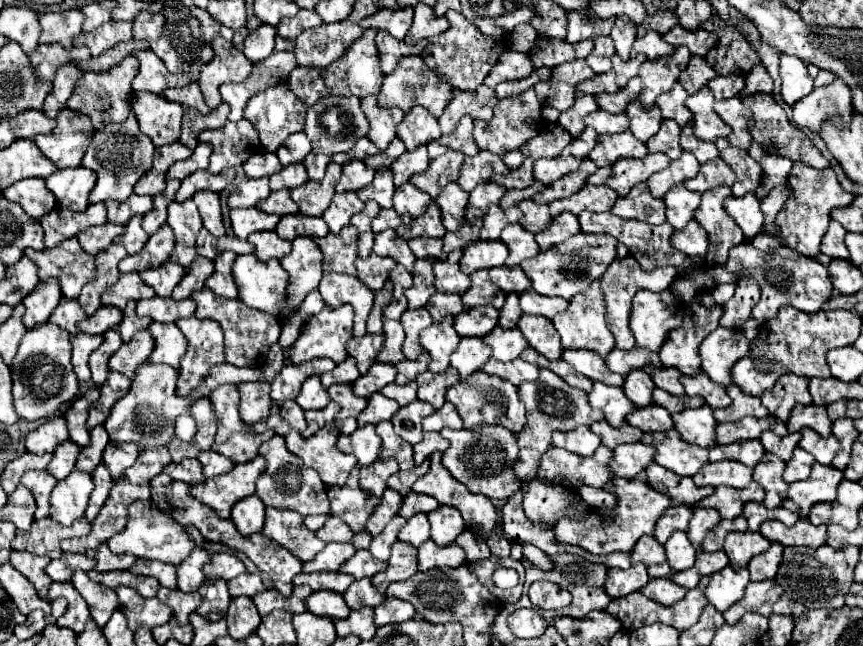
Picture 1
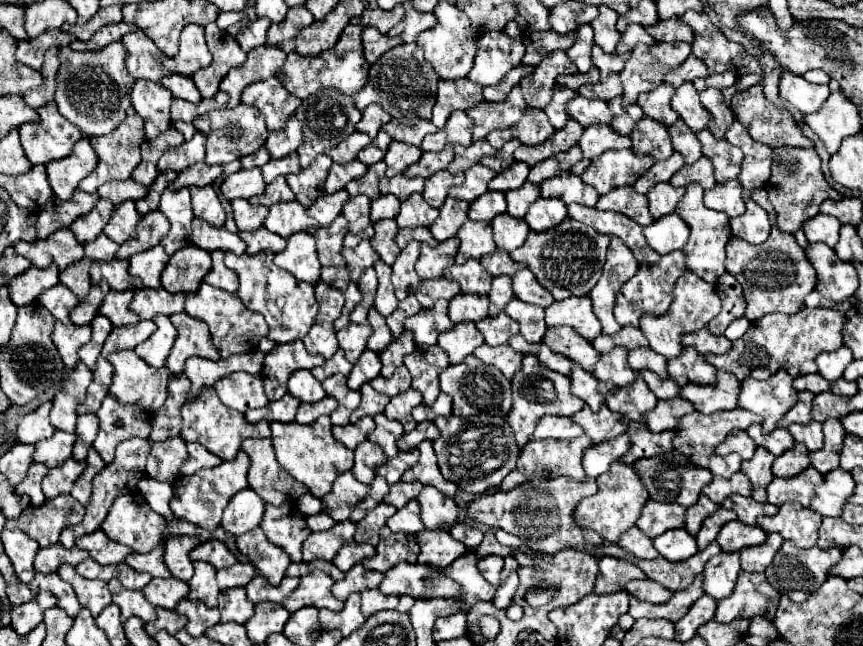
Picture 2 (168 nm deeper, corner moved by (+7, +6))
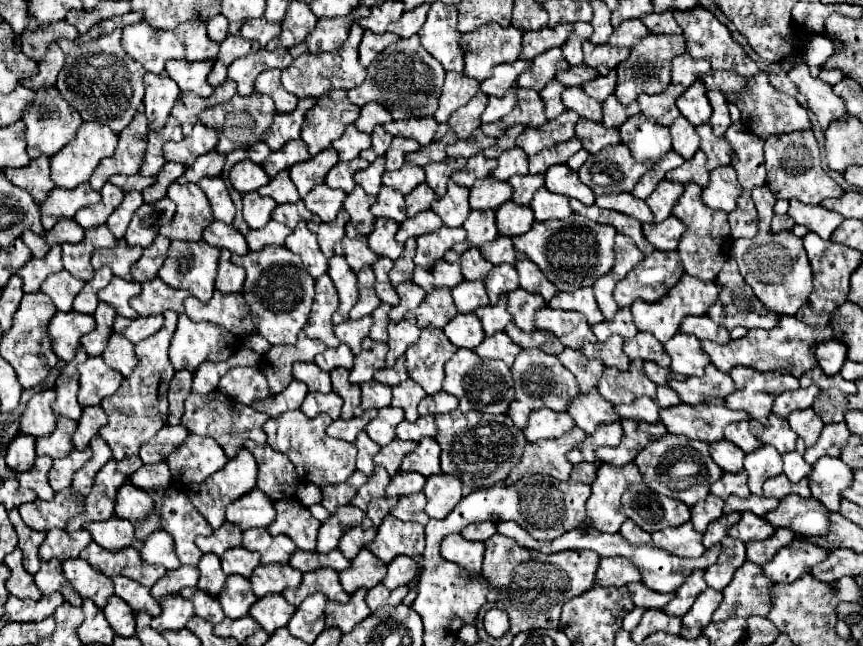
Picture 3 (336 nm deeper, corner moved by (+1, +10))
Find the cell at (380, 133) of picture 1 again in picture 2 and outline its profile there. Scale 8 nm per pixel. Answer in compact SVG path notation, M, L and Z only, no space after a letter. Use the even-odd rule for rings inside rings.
M373 103L373 105L369 105L369 107L363 111L361 121L357 123L357 131L367 133L367 135L373 139L373 137L377 137L381 125L385 125L389 119L391 119L389 113L385 113L381 105Z

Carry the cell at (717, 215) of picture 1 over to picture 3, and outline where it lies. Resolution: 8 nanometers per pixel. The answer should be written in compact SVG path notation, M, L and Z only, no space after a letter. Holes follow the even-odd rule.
M687 183L683 197L673 207L673 215L679 217L687 225L687 229L685 229L681 241L679 241L677 253L679 253L681 261L683 261L685 273L689 273L689 275L693 275L697 279L703 279L703 281L715 281L721 267L729 259L733 237L729 235L731 233L729 231L729 221L727 221L729 213L707 207L701 201L701 191L703 191L703 187L699 187L695 183Z

